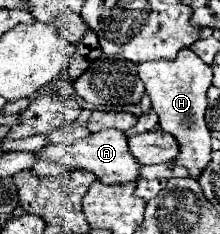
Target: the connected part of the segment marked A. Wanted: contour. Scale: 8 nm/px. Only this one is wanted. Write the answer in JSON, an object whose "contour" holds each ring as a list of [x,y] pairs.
{"contour":[[[100,130],[96,134],[90,134],[88,138],[76,140],[74,144],[46,144],[36,152],[36,162],[32,164],[34,176],[58,176],[72,170],[90,170],[98,176],[104,184],[124,184],[130,180],[138,180],[140,164],[128,150],[128,142],[124,132],[120,130]]]}

